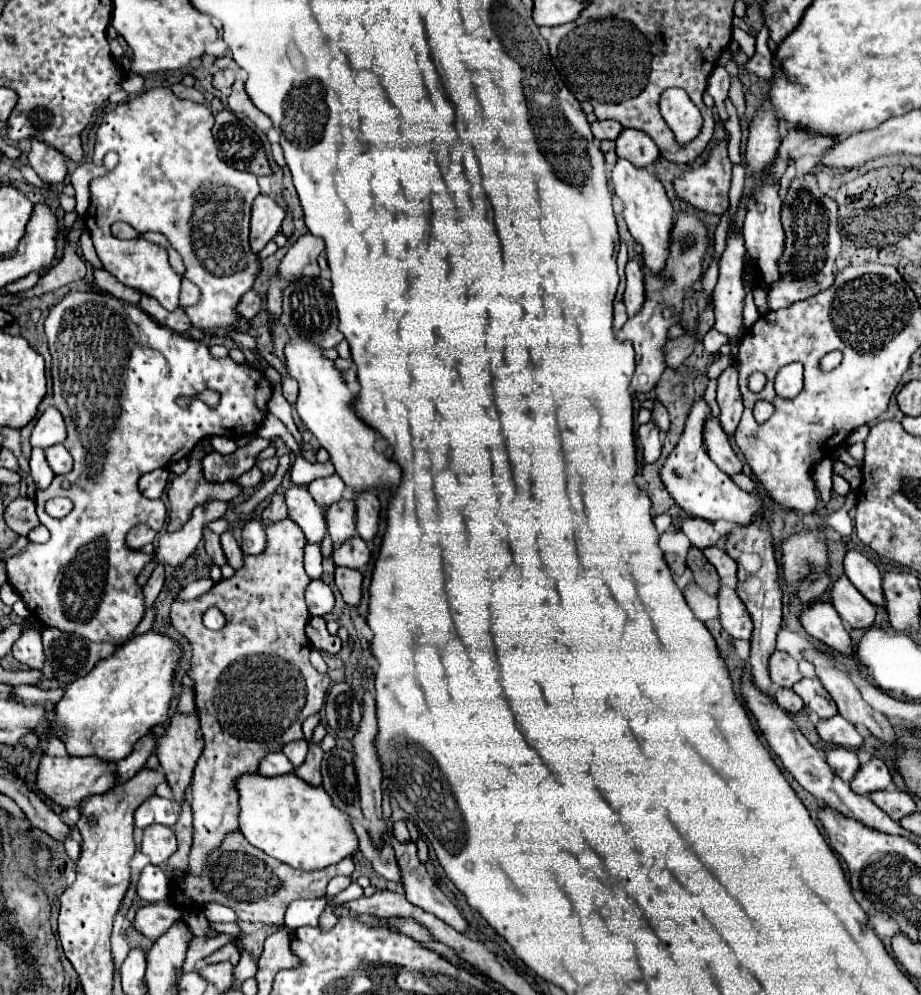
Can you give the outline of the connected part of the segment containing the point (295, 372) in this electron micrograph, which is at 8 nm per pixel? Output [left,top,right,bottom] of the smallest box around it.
[286,338,400,492]

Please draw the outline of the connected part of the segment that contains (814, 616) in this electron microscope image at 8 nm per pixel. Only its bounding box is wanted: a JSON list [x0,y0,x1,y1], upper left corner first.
[800,600,852,656]

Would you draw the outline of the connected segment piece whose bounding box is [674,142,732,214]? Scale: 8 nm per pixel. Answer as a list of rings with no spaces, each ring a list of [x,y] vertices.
[[[720,142],[706,164],[698,170],[688,170],[682,178],[674,180],[678,198],[690,202],[694,208],[724,214],[728,208],[728,190],[732,178],[732,164],[726,154],[726,142]]]

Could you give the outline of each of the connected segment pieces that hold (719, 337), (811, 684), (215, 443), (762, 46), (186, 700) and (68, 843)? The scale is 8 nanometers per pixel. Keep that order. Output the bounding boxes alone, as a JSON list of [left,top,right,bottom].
[[704,330,728,354],[792,678,838,718],[212,436,238,454],[738,28,774,80],[178,686,194,712],[64,834,80,862]]

